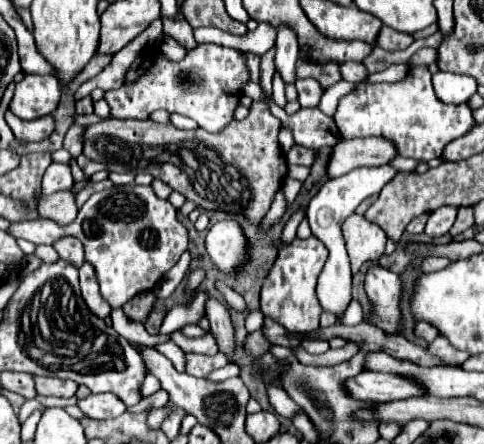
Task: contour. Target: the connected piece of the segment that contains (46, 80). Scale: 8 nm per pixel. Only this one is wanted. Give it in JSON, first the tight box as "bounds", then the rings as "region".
{"bounds":[11,75,61,121],"region":[[[25,75],[11,101],[11,113],[23,121],[39,119],[53,113],[59,105],[61,87],[53,75]]]}

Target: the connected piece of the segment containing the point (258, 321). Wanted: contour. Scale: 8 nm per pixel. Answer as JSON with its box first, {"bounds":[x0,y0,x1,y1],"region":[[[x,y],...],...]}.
{"bounds":[245,311,263,333],"region":[[[251,311],[249,315],[247,315],[247,319],[245,319],[245,327],[247,327],[247,331],[251,333],[251,331],[257,331],[261,325],[263,325],[263,313],[261,311]]]}

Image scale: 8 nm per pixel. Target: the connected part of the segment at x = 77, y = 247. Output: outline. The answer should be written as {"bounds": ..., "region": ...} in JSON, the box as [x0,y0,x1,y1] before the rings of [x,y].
{"bounds":[55,237,85,269],"region":[[[65,237],[65,239],[59,239],[59,241],[55,241],[55,251],[59,253],[59,257],[61,259],[65,259],[67,263],[71,263],[71,265],[75,265],[77,269],[85,263],[85,255],[83,255],[83,245],[77,241],[77,239],[73,239],[73,237]]]}

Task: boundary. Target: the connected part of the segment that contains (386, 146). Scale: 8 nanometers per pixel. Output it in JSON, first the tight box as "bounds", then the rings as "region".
{"bounds":[327,137,399,177],"region":[[[367,137],[341,141],[333,149],[327,173],[329,177],[341,177],[357,167],[379,167],[389,165],[399,155],[395,143],[385,137]]]}

